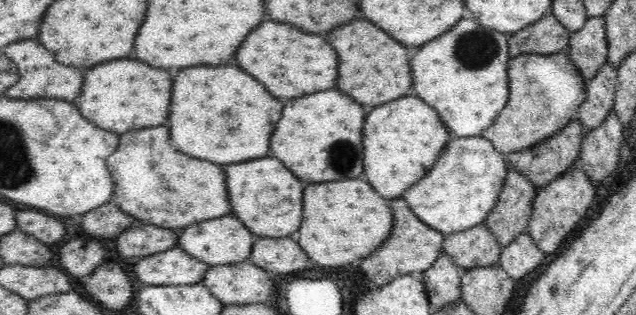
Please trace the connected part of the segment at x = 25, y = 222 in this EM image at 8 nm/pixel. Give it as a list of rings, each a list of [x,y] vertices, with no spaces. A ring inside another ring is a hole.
[[[16,210],[17,228],[44,244],[50,245],[61,241],[66,234],[66,226],[46,212],[18,212]]]

